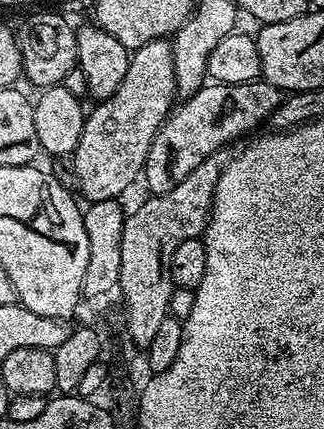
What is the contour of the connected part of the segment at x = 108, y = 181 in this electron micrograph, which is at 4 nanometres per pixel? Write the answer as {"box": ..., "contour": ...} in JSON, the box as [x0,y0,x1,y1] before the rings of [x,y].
{"box":[73,37,176,202],"contour":[[[158,37],[145,43],[131,53],[131,62],[125,71],[125,79],[121,79],[121,87],[105,100],[100,101],[83,119],[81,139],[73,154],[78,192],[87,196],[88,202],[113,201],[122,198],[122,193],[136,180],[140,180],[143,164],[149,155],[149,147],[157,135],[163,122],[167,120],[176,100],[175,64],[173,63],[173,47],[170,40]]]}

